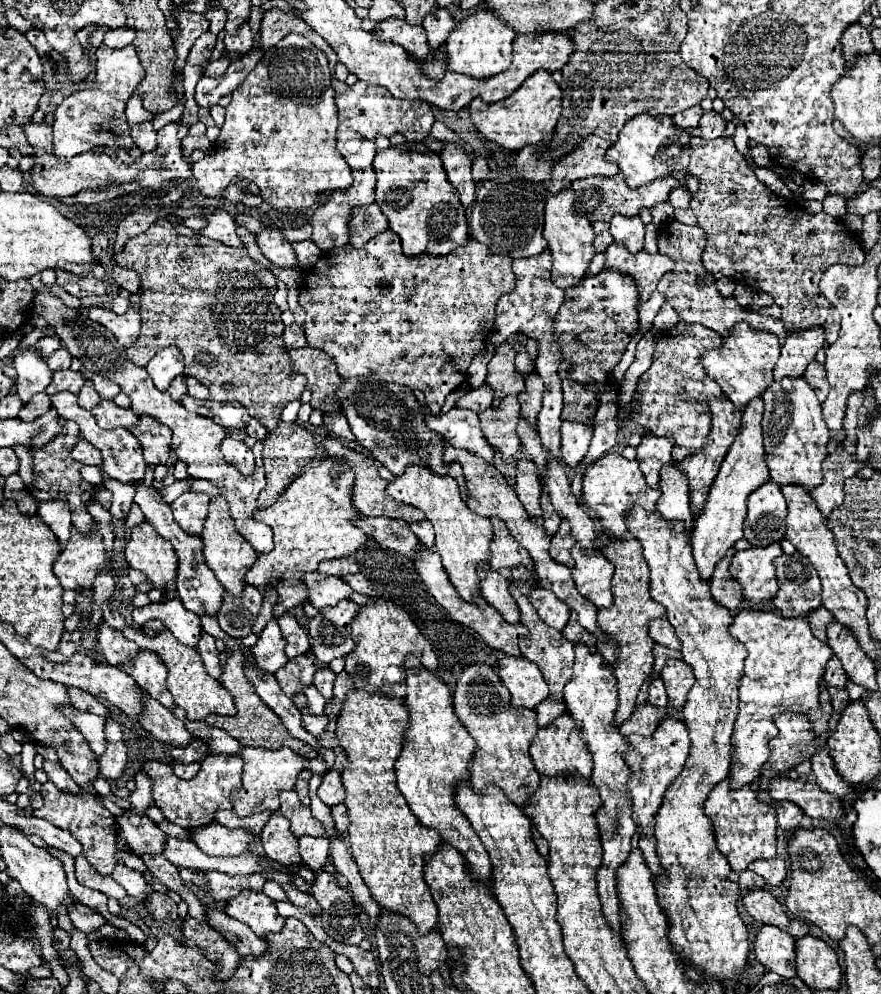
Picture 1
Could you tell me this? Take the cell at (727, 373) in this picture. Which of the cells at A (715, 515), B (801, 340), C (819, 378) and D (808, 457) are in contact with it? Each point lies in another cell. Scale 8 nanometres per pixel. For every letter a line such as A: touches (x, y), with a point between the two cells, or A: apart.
A: touches (750, 400)
B: touches (776, 362)
C: apart
D: touches (767, 388)

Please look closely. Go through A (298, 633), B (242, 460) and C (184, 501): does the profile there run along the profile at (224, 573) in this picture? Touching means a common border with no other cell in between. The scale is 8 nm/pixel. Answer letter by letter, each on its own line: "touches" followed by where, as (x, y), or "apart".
A: apart
B: apart
C: touches (205, 517)

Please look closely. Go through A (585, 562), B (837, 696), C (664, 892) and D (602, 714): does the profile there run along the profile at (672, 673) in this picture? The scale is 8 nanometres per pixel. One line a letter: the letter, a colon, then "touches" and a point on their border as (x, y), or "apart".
A: apart
B: apart
C: touches (693, 683)
D: apart

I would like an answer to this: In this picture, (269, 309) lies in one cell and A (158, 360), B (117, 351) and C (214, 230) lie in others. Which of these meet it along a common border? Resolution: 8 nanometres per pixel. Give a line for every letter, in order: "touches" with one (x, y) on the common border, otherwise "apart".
A: touches (164, 348)
B: touches (132, 360)
C: touches (220, 242)

